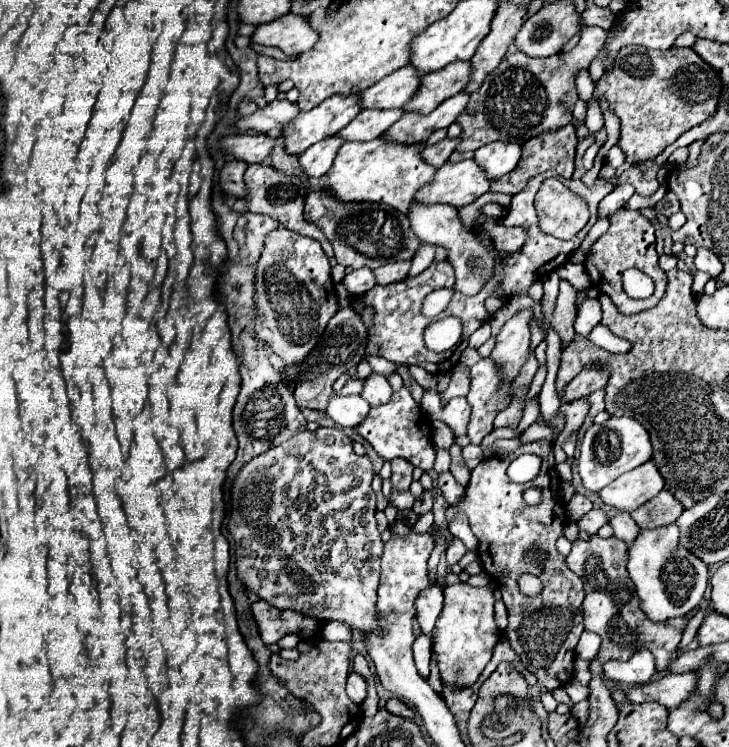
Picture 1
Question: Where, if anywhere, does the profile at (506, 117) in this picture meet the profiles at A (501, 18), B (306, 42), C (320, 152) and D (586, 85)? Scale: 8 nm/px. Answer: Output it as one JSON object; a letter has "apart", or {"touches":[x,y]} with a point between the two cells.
{"A":{"touches":[487,76]},"B":"apart","C":"apart","D":{"touches":[576,82]}}

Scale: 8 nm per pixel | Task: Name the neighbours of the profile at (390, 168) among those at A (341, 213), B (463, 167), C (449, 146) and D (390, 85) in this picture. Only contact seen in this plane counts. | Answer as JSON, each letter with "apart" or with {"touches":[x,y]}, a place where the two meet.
{"A":{"touches":[364,201]},"B":{"touches":[423,184]},"C":{"touches":[423,159]},"D":"apart"}

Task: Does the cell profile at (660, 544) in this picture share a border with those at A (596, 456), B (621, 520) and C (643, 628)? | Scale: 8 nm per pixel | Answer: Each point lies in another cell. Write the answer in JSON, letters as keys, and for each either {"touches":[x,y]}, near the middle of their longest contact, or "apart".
{"A":"apart","B":{"touches":[636,537]},"C":{"touches":[639,598]}}

